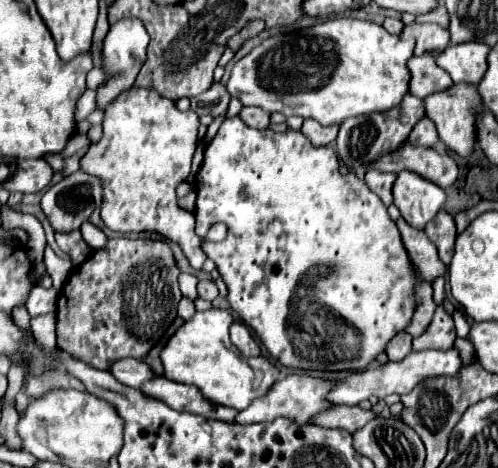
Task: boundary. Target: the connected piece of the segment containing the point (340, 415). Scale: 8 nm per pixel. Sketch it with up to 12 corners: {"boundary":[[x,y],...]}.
{"boundary":[[336,406],[312,420],[352,434],[372,418],[360,406]]}

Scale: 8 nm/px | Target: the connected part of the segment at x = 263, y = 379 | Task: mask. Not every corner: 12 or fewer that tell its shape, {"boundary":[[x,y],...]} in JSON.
{"boundary":[[224,309],[196,312],[162,350],[164,376],[244,410],[274,384]]}

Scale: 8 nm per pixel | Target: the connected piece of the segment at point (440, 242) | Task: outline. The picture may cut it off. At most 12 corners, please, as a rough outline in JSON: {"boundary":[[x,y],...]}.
{"boundary":[[440,210],[424,232],[440,260],[450,264],[456,240],[454,218]]}

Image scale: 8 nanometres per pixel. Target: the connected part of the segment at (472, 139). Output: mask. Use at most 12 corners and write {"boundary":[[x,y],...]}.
{"boundary":[[452,84],[424,98],[448,150],[470,156],[476,144],[476,88]]}

